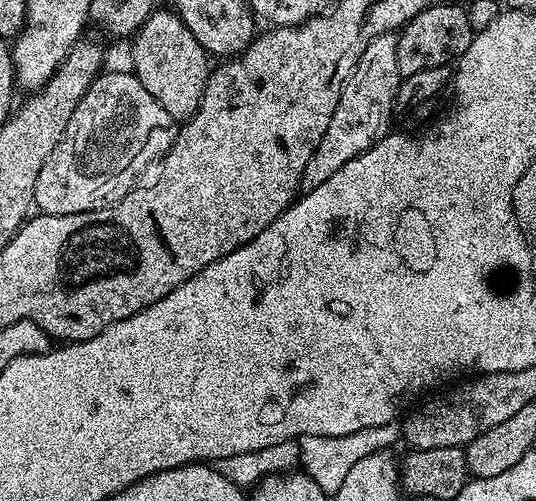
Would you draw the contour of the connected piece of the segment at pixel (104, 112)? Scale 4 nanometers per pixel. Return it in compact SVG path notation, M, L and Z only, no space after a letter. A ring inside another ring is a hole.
M100 72L81 103L77 103L62 139L55 144L49 159L45 159L41 175L37 175L34 208L49 215L73 215L119 202L139 173L139 165L131 161L131 156L135 153L137 160L147 161L154 153L166 154L175 140L176 129L177 123L169 111L141 87L134 72ZM111 136L131 137L135 149L123 145L107 157L107 140Z

